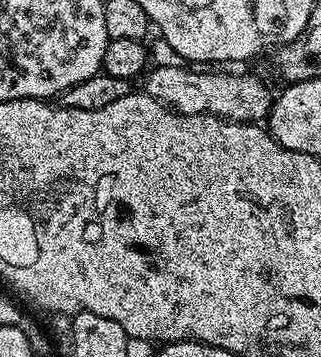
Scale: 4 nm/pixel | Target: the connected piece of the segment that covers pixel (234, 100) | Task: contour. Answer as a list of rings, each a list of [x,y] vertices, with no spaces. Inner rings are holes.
[[[154,66],[144,74],[144,93],[179,114],[211,114],[229,122],[258,124],[270,113],[272,90],[254,74],[205,74],[202,68]]]

